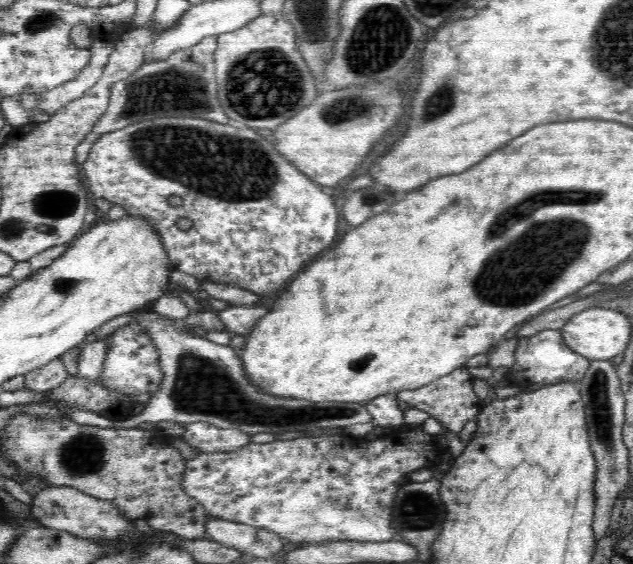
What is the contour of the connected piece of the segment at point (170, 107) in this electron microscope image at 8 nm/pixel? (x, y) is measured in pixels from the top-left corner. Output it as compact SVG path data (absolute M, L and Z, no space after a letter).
M217 36L204 38L195 46L172 53L164 61L144 62L131 78L116 82L111 87L107 110L76 146L75 162L83 164L86 161L92 144L100 135L139 121L182 115L230 125L232 121L224 115L216 99L216 79L214 79L216 48Z

